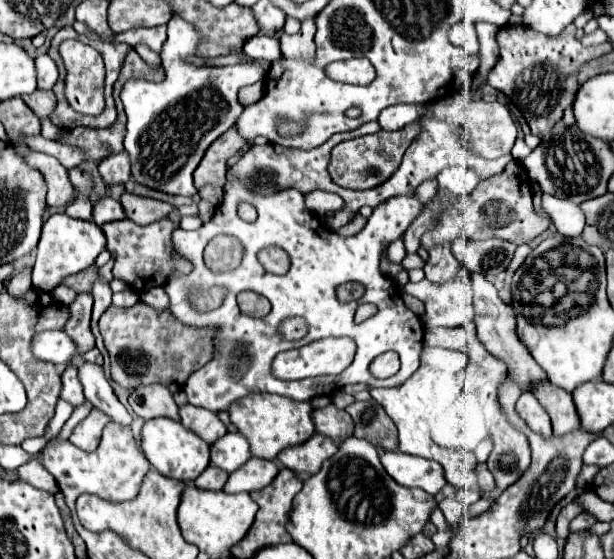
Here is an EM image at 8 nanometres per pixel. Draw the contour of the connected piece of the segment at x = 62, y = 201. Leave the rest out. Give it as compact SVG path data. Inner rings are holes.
M16 145L16 149L20 151L20 155L26 157L30 167L36 167L44 175L48 183L48 207L56 207L56 209L66 207L74 199L74 187L70 183L70 177L64 165L50 155L28 151L26 147L20 147L20 145Z

